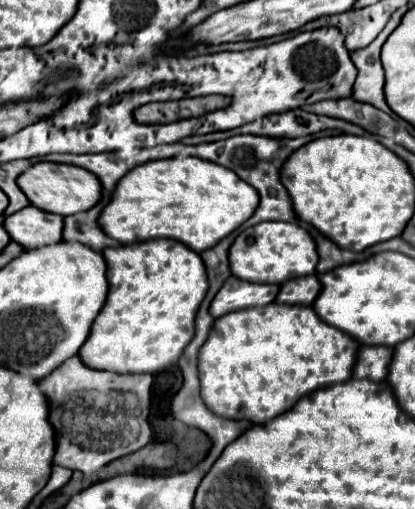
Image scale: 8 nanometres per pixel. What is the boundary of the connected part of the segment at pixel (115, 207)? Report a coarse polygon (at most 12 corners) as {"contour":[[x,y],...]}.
{"contour":[[196,156],[136,166],[98,222],[122,244],[204,252],[256,188]]}

